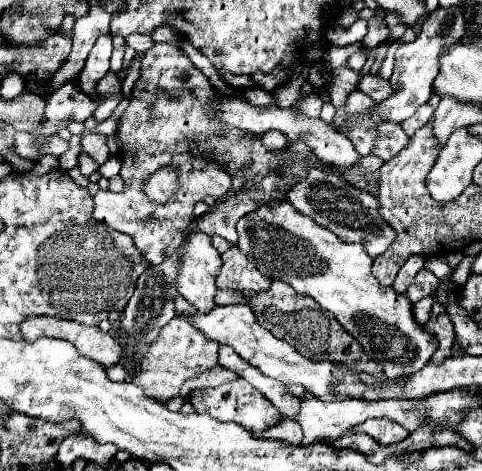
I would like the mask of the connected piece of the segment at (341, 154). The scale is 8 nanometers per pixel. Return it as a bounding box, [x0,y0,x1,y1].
[220,98,360,174]

